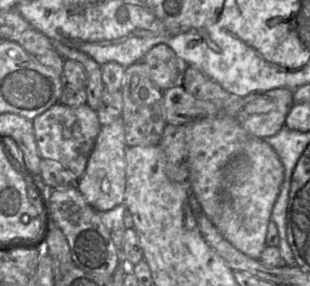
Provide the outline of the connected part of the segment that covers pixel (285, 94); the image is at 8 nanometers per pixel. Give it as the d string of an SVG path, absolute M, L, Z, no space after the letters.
M277 88L242 97L245 106L237 113L238 122L251 136L267 138L277 134L293 105L292 92L288 88Z

